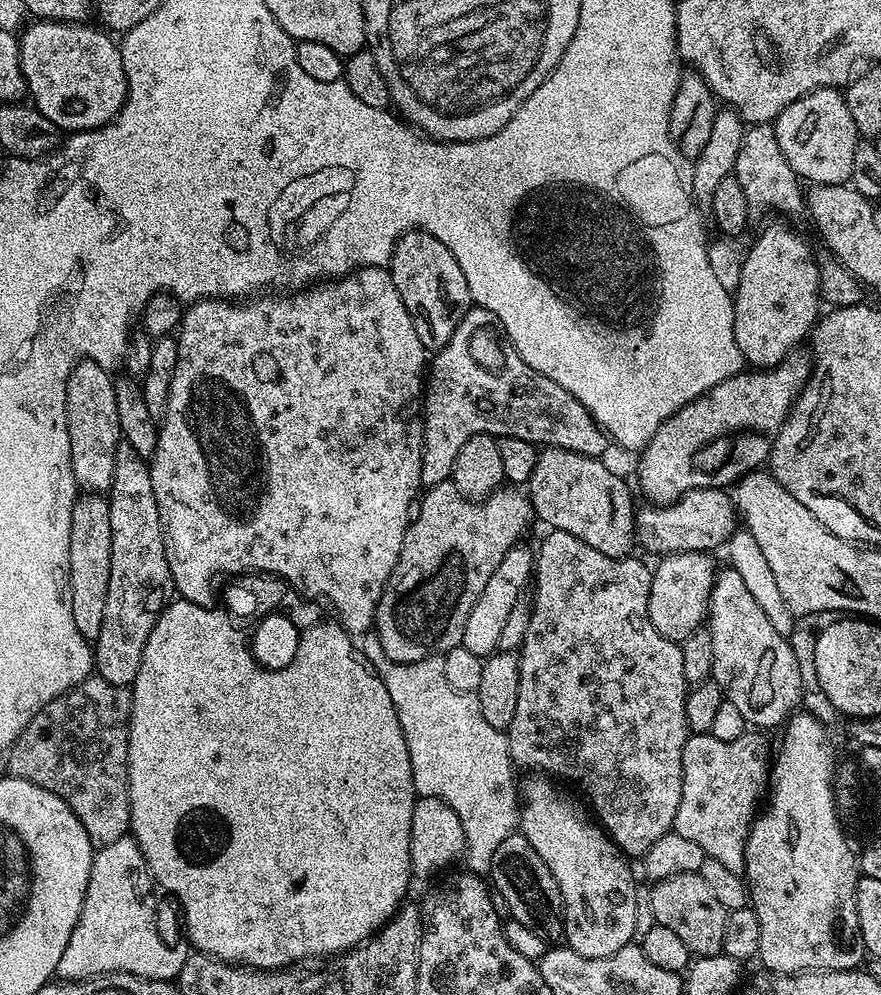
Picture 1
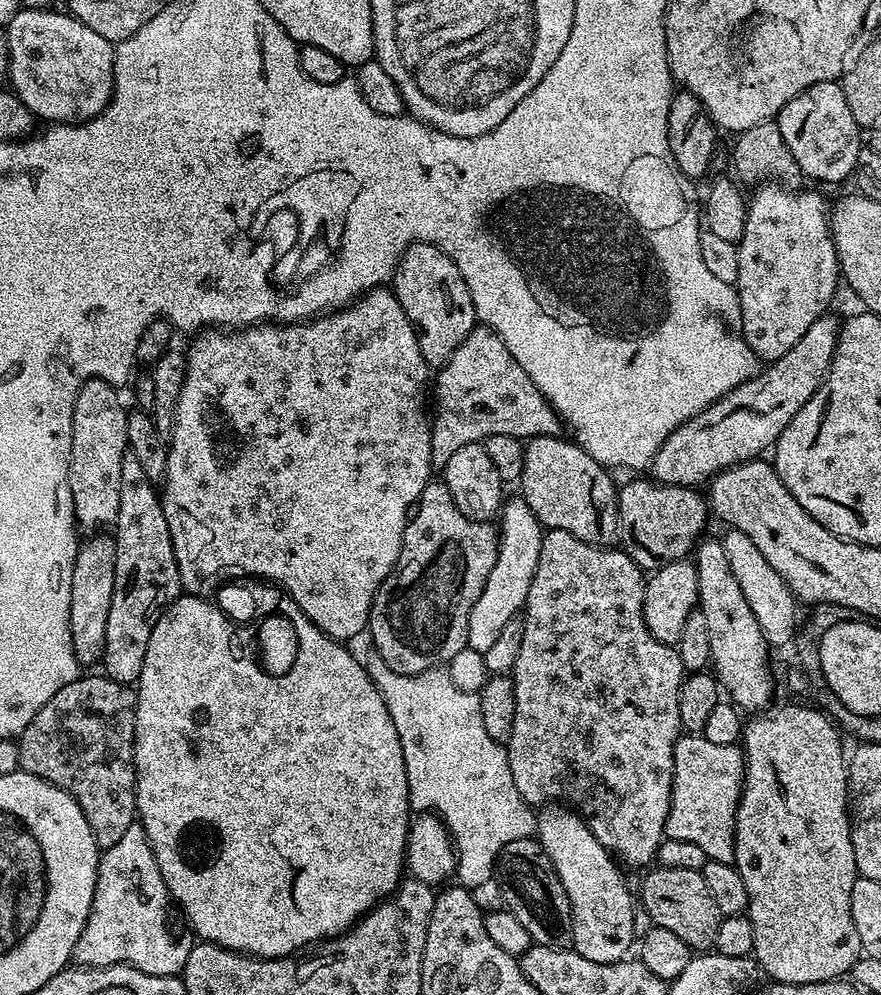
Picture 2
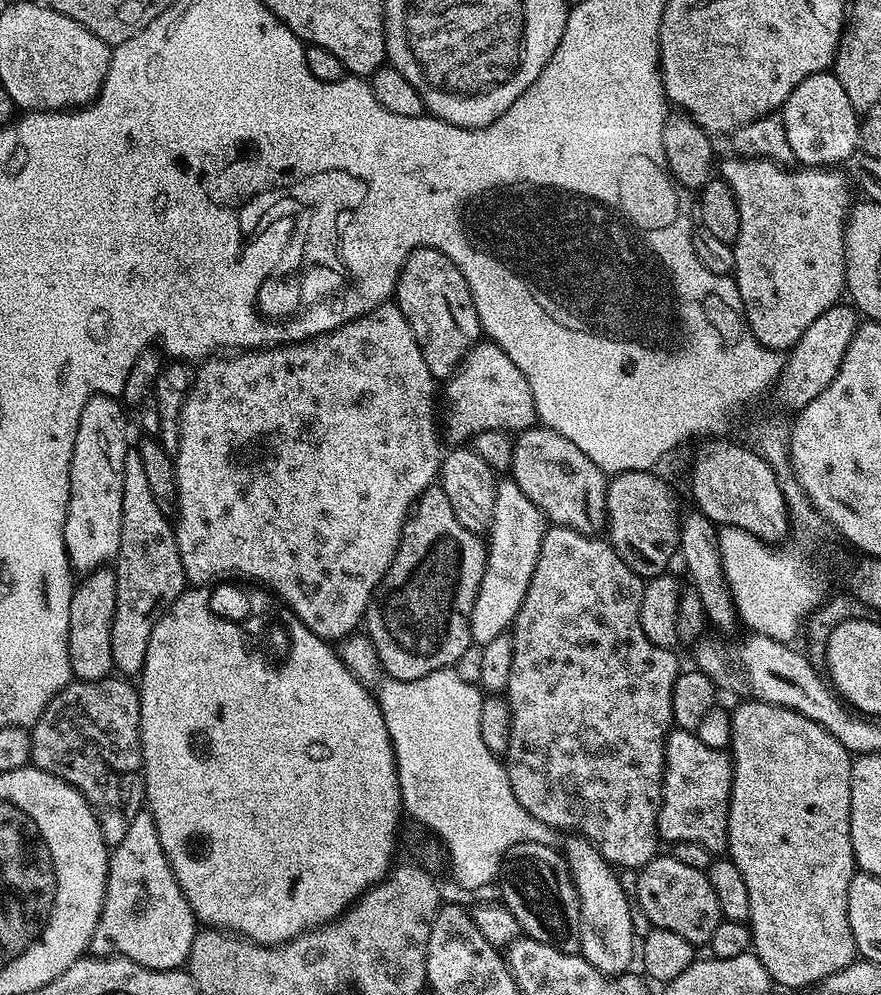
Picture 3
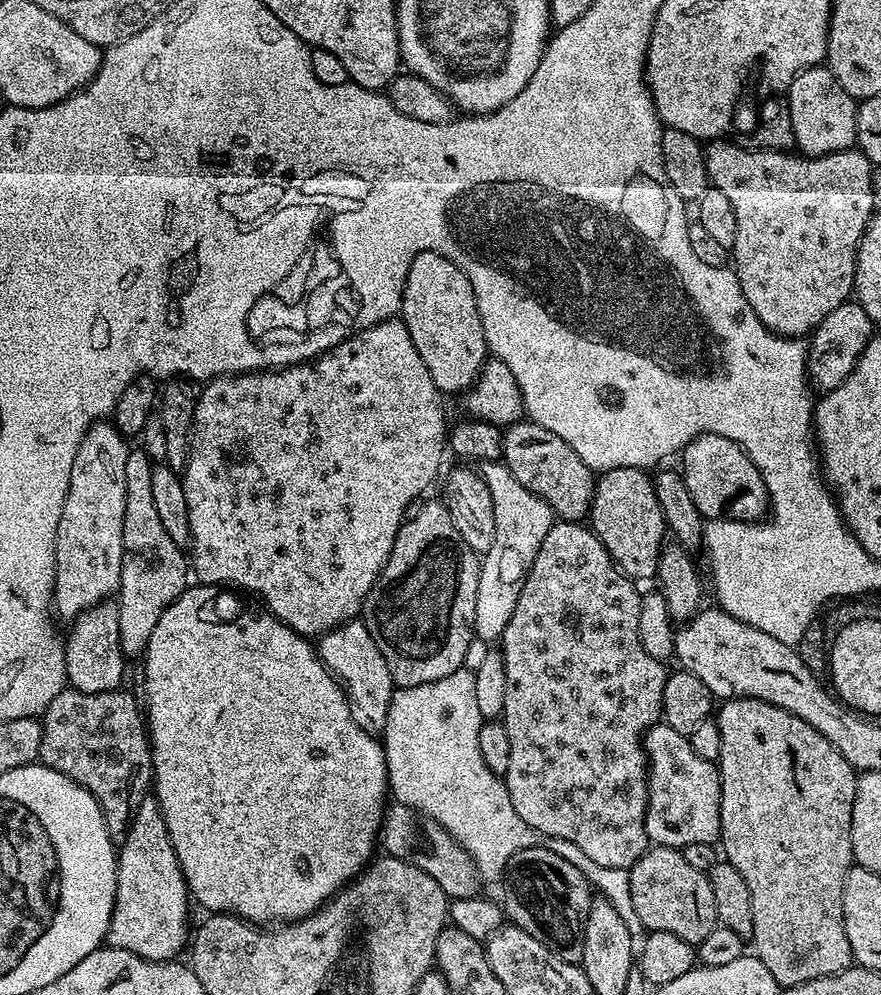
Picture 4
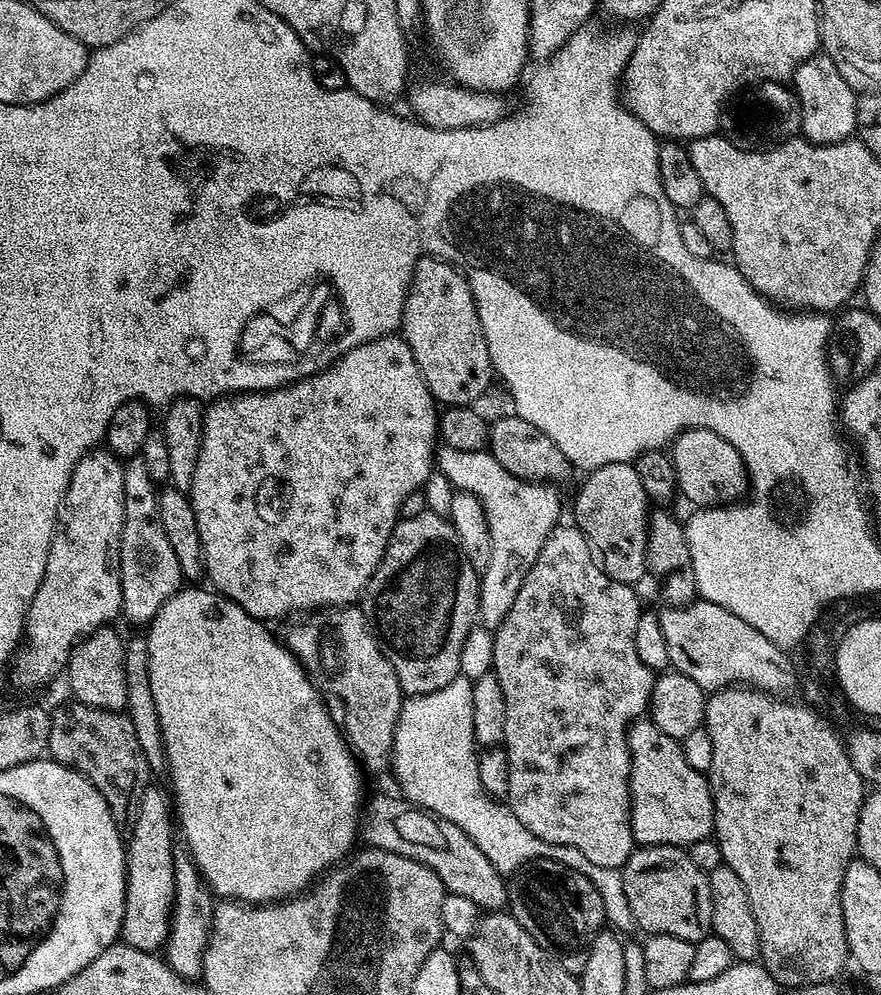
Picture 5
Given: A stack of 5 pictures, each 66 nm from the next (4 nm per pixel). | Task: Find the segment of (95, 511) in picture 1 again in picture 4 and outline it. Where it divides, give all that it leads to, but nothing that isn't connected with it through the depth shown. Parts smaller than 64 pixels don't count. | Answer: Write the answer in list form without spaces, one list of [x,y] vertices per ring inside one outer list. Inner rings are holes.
[[[109,598],[87,608],[81,616],[71,621],[72,628],[64,640],[64,669],[71,687],[88,694],[114,692],[124,680],[126,657],[120,649],[118,634],[118,603]]]

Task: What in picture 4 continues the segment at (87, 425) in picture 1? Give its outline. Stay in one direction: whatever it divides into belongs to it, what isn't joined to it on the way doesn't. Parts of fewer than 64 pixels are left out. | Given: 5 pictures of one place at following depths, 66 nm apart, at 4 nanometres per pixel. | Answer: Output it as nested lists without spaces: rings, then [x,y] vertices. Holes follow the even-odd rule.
[[[97,422],[88,428],[88,433],[74,454],[74,466],[70,470],[70,486],[66,490],[66,502],[62,506],[62,518],[58,518],[58,530],[54,542],[56,577],[52,591],[52,608],[55,615],[65,622],[81,616],[90,606],[115,597],[120,591],[122,574],[122,530],[126,518],[126,458],[130,451],[129,441],[111,422]]]

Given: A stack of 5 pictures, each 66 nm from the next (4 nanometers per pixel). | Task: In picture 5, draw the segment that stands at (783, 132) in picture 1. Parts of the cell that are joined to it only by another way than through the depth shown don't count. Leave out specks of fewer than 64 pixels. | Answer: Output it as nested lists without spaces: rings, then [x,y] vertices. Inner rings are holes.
[[[817,54],[804,60],[790,77],[791,87],[800,103],[800,132],[811,144],[837,144],[856,132],[856,101],[858,94],[838,74],[838,66],[826,55]]]

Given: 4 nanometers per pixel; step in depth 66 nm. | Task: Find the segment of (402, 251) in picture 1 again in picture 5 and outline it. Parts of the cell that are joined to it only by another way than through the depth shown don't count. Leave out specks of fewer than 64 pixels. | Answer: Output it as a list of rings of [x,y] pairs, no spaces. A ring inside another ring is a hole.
[[[425,256],[412,271],[412,284],[408,288],[408,297],[404,303],[404,317],[400,319],[400,328],[406,343],[414,354],[414,362],[422,370],[422,378],[430,390],[432,399],[440,406],[472,406],[476,399],[491,386],[494,381],[492,352],[486,346],[482,322],[474,302],[474,294],[459,268],[434,256]]]

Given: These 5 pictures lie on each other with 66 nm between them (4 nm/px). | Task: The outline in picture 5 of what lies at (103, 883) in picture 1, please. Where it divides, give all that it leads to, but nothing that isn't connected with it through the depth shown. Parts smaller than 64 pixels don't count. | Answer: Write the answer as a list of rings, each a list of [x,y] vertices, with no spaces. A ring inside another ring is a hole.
[[[155,786],[145,788],[131,828],[132,833],[126,836],[126,898],[120,936],[123,943],[138,950],[159,953],[167,944],[168,932],[172,929],[174,862],[178,852],[172,845],[174,808],[165,789],[163,792]]]

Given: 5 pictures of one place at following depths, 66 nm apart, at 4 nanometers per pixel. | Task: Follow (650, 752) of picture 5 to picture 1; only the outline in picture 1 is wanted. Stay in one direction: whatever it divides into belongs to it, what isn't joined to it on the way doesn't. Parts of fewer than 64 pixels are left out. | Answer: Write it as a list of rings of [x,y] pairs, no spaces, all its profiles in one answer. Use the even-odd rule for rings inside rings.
[[[711,734],[689,735],[682,750],[682,802],[678,802],[678,814],[674,814],[672,831],[698,842],[705,856],[718,858],[722,866],[743,873],[744,843],[748,829],[758,815],[770,779],[770,748],[760,736],[745,734],[734,738],[734,742],[722,742]]]

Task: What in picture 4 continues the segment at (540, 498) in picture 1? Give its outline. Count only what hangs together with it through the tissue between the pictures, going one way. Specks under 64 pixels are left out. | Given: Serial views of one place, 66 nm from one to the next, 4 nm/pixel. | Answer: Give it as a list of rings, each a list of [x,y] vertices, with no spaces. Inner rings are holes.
[[[524,418],[503,429],[504,455],[503,464],[530,490],[530,494],[538,494],[552,507],[553,513],[564,522],[580,522],[592,511],[592,495],[596,489],[597,477],[593,465],[582,462],[574,450],[558,434],[546,430],[546,426],[538,426]]]

